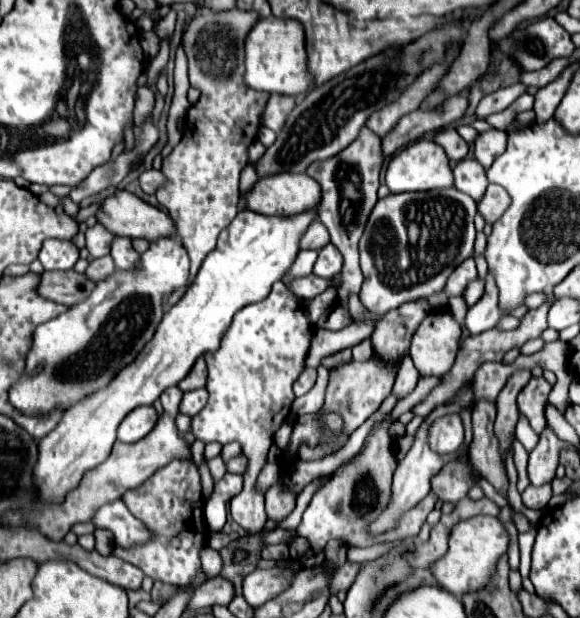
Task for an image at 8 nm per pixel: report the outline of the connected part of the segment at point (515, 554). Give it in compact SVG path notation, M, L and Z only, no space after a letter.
M505 524L509 528L509 534L511 534L511 546L509 546L509 566L511 570L517 570L519 568L519 548L517 548L517 532L511 530L509 524Z

